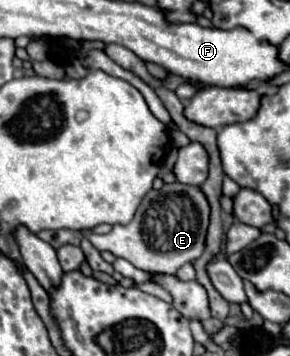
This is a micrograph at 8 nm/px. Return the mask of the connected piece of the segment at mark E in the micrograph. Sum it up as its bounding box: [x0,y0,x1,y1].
[83,182,209,274]

